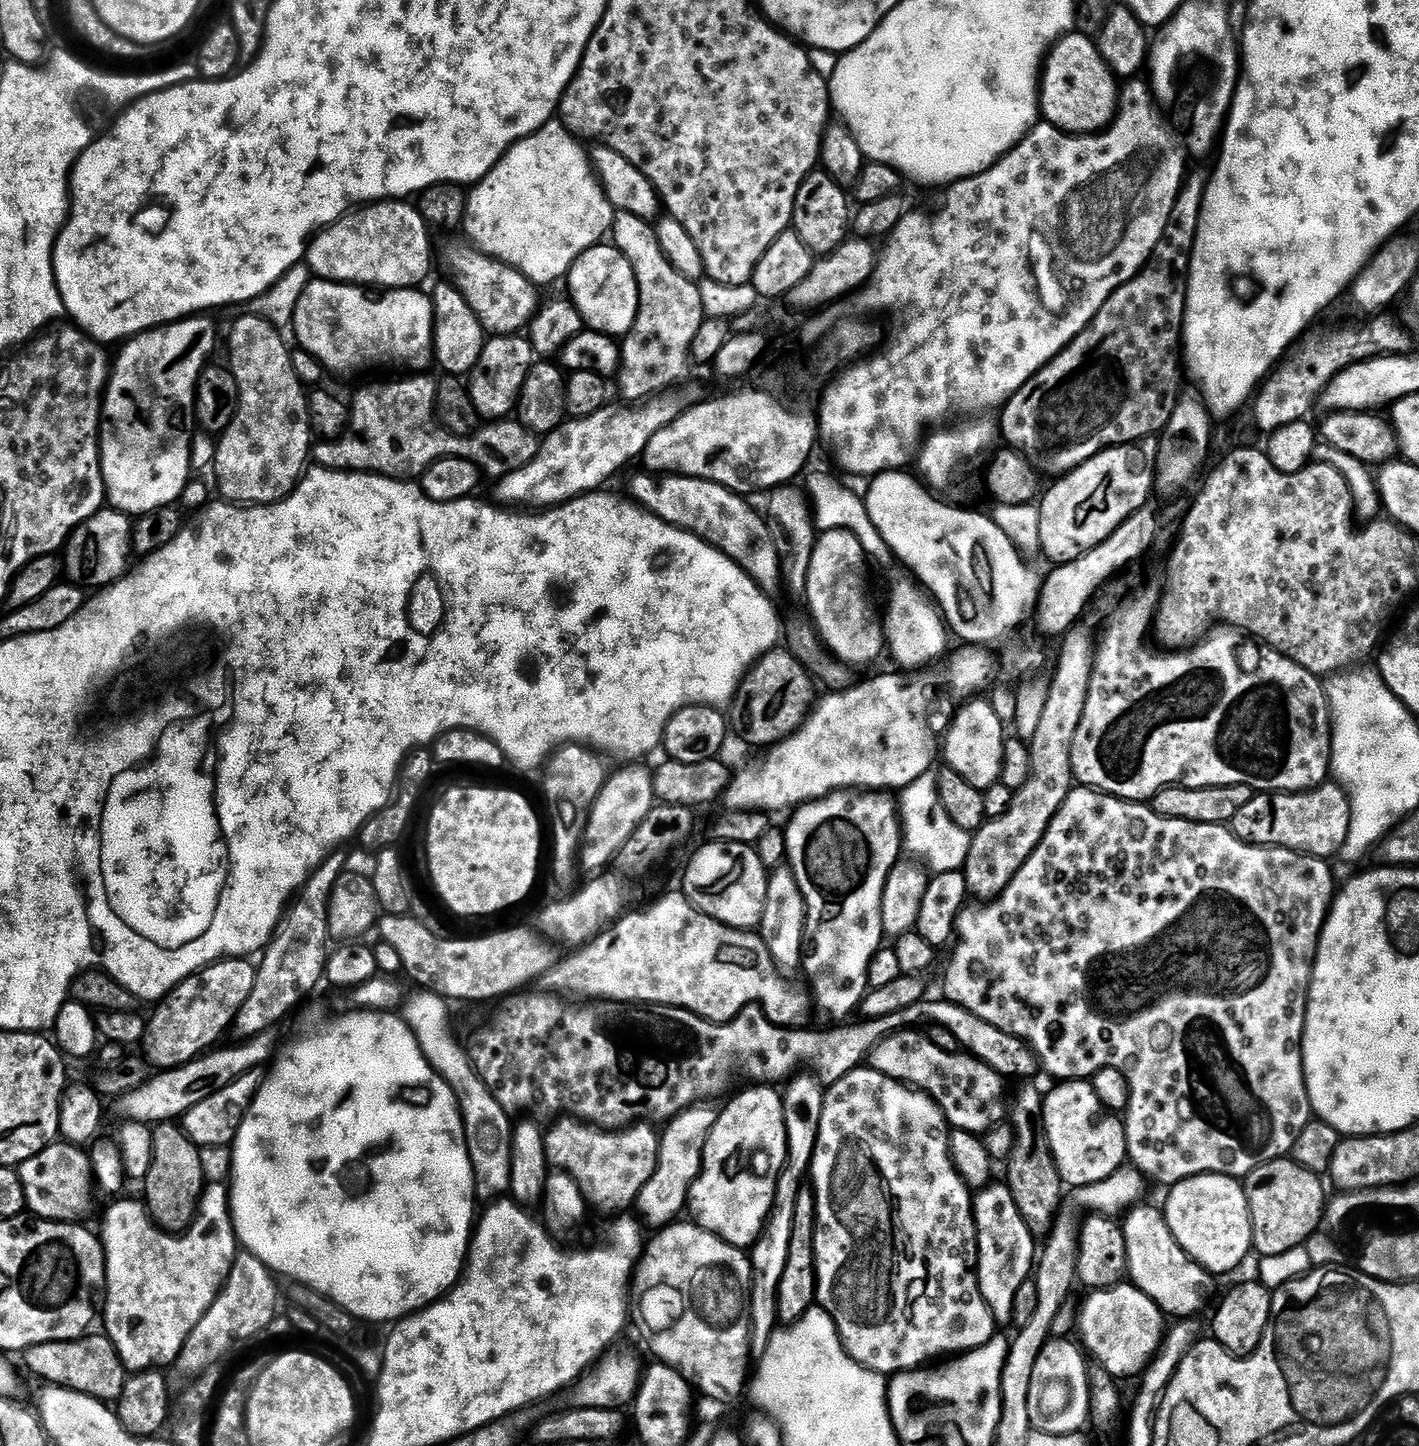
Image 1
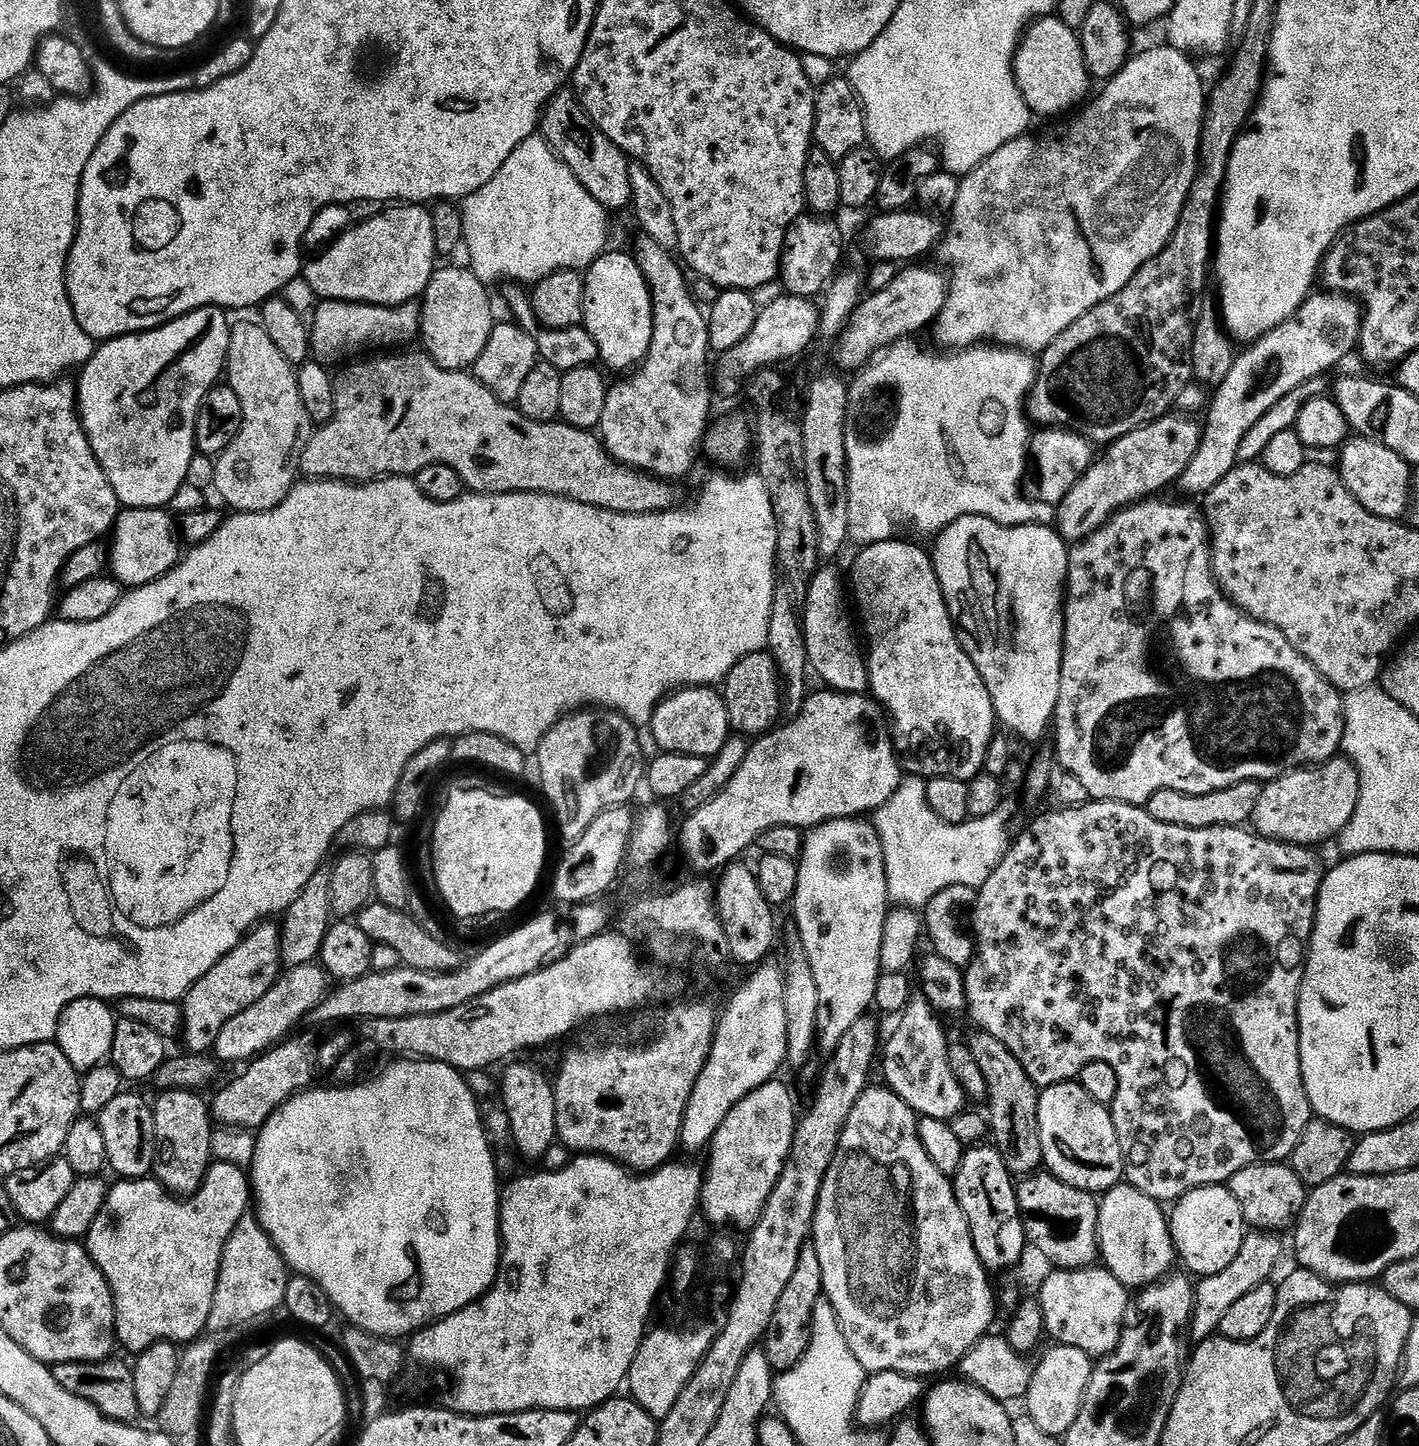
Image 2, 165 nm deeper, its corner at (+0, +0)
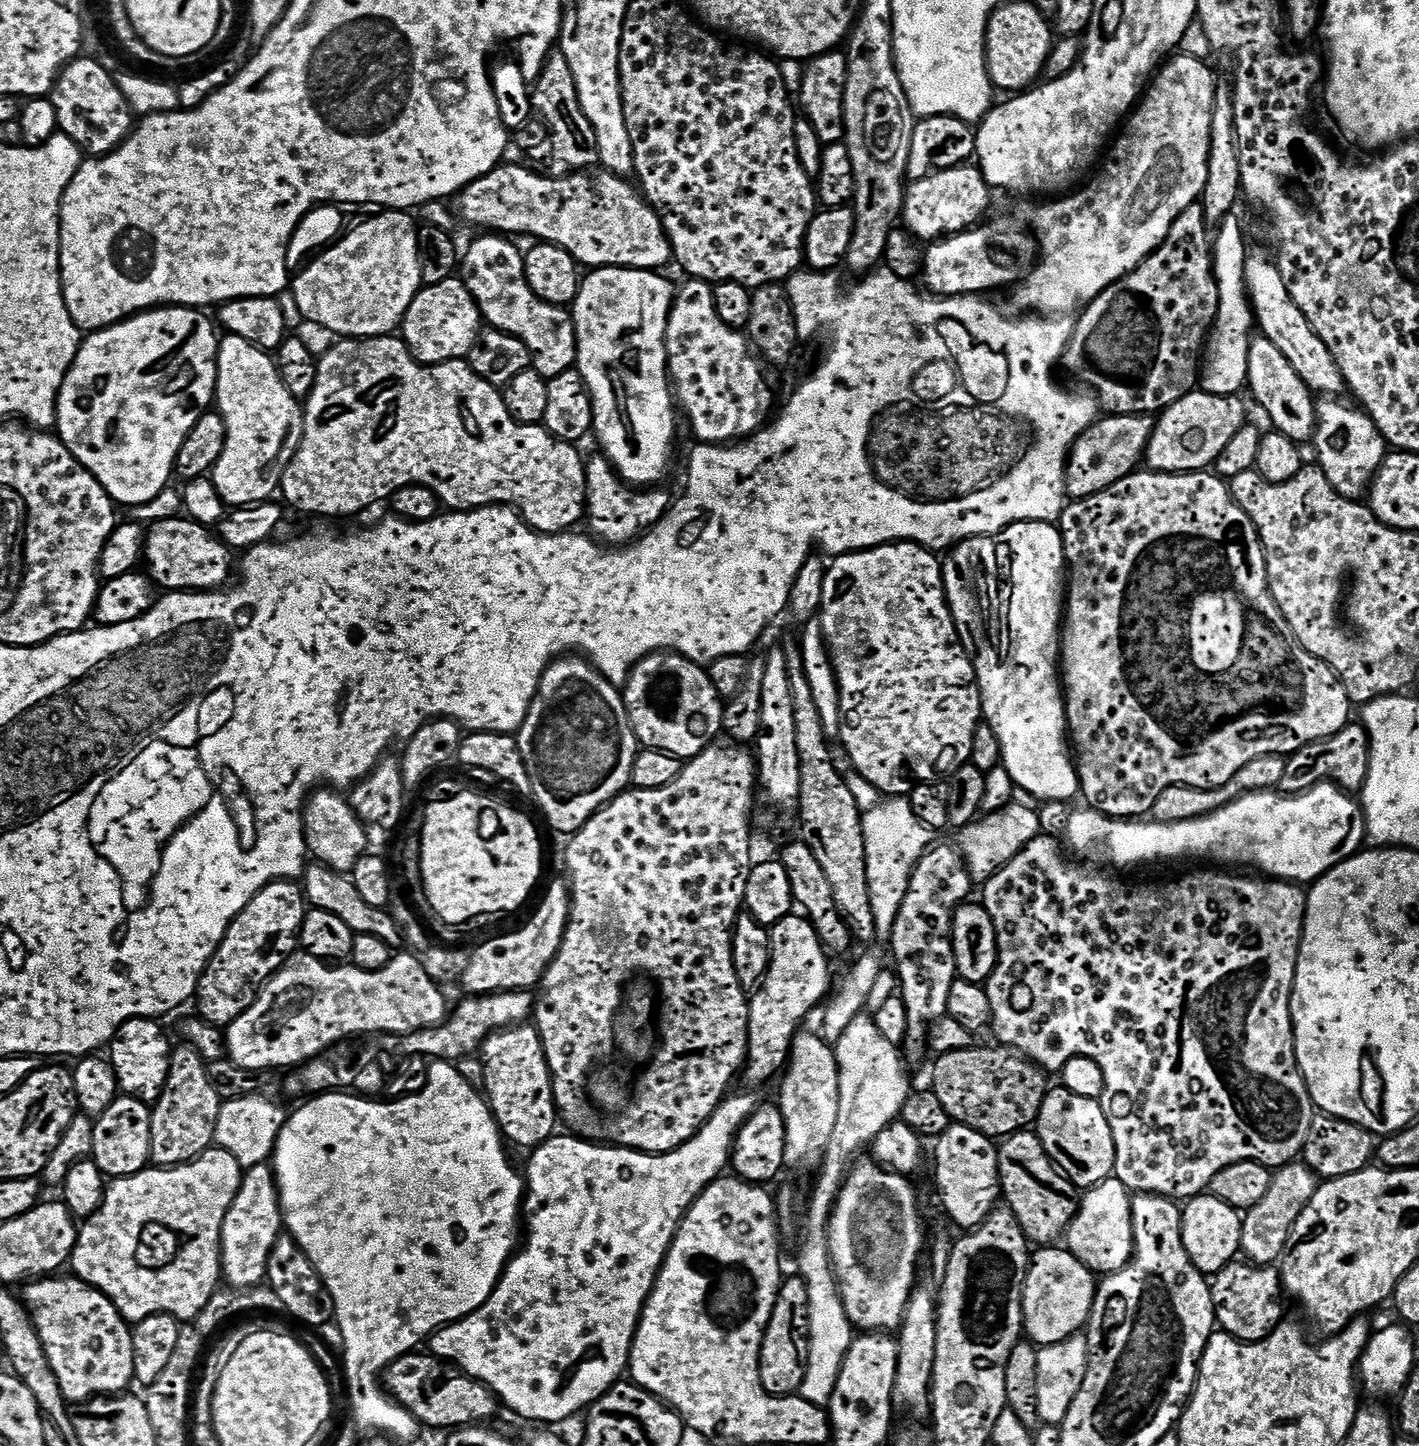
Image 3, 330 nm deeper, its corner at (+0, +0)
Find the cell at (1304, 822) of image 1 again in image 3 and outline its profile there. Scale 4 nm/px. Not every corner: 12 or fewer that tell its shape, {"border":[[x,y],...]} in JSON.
{"border":[[1350,722],[1338,734],[1287,757],[1279,791],[1331,782],[1364,787],[1368,731]]}

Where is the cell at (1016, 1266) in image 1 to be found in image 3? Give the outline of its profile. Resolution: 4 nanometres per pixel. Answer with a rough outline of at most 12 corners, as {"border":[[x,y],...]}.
{"border":[[953,1123],[936,1141],[936,1188],[960,1230],[1001,1203],[994,1140]]}

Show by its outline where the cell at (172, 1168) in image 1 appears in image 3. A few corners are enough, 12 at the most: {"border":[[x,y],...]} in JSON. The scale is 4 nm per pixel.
{"border":[[188,1044],[151,1105],[158,1168],[213,1147],[222,1099]]}

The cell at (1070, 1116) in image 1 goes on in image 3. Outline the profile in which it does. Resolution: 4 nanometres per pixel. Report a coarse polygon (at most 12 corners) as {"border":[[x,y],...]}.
{"border":[[1045,1094],[1034,1131],[1077,1189],[1115,1173],[1100,1100]]}

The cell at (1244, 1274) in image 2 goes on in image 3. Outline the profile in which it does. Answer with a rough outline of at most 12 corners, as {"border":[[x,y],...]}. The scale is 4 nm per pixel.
{"border":[[1303,1162],[1275,1169],[1243,1213],[1241,1253],[1275,1265],[1317,1187]]}

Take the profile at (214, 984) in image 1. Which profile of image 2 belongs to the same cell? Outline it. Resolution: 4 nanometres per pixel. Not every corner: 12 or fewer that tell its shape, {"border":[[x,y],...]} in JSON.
{"border":[[280,925],[252,929],[184,995],[183,1046],[222,1026],[282,972]]}

